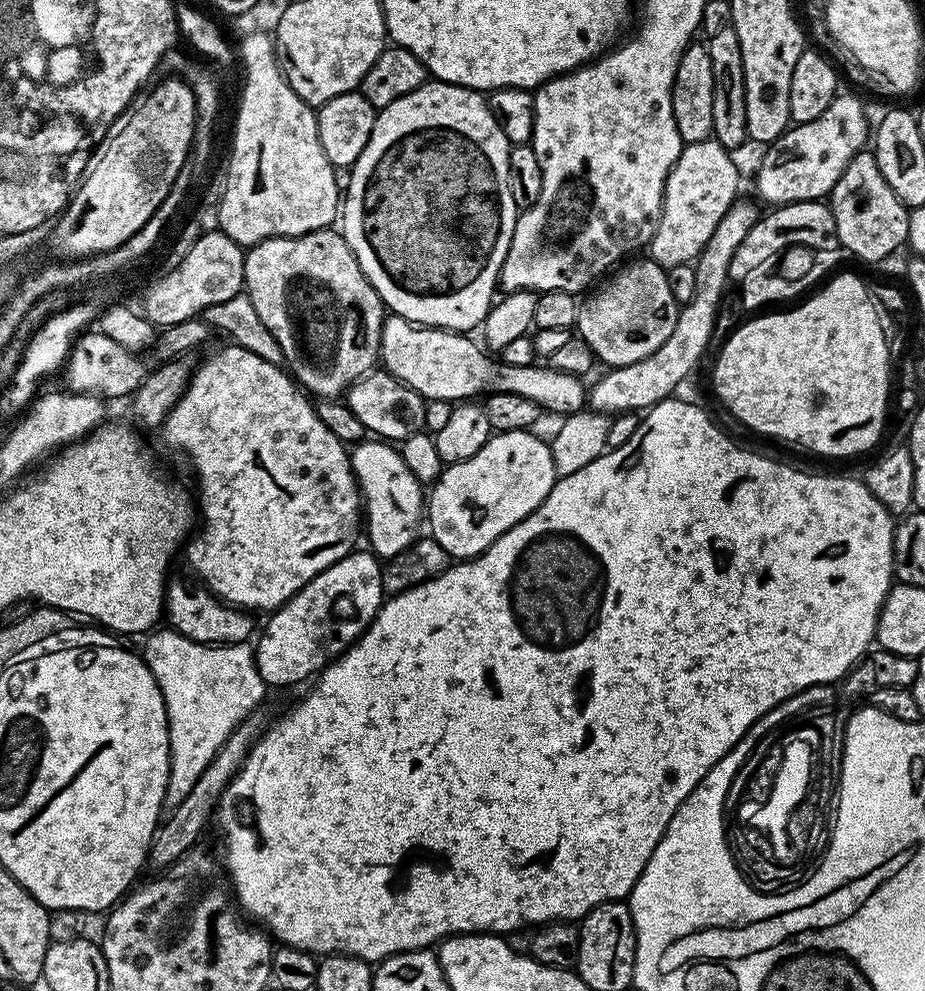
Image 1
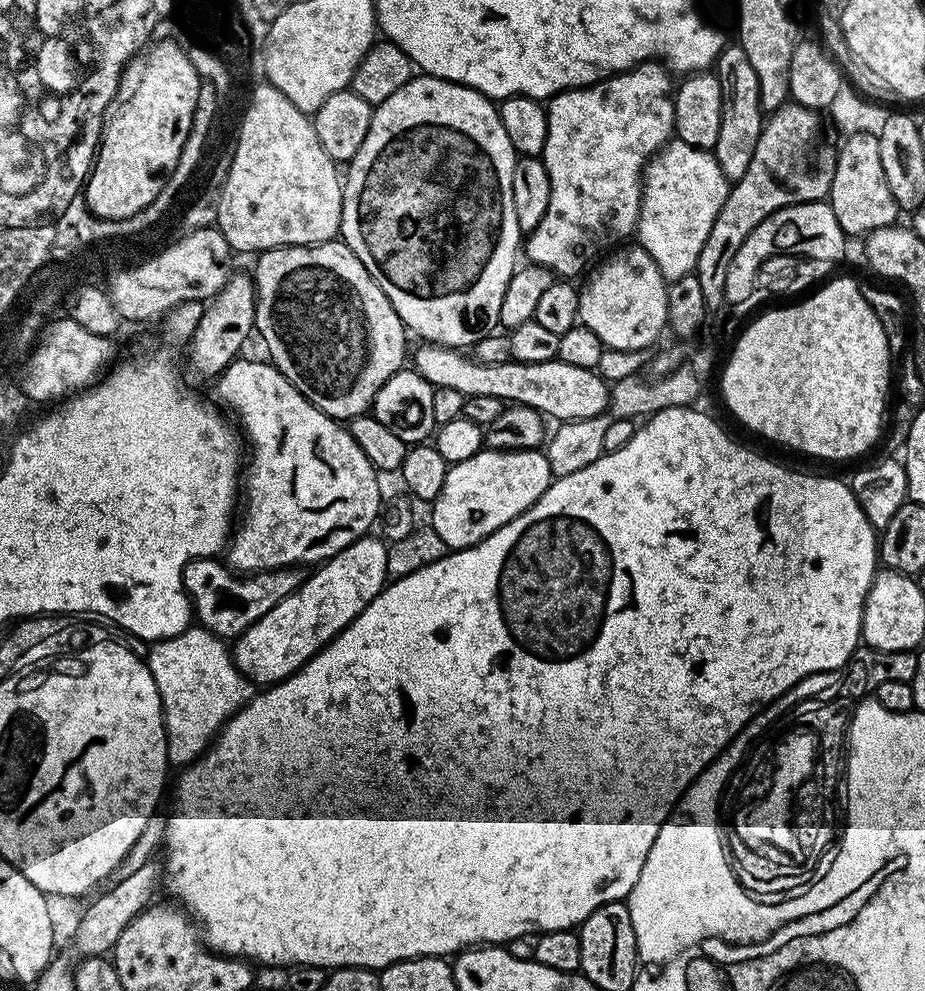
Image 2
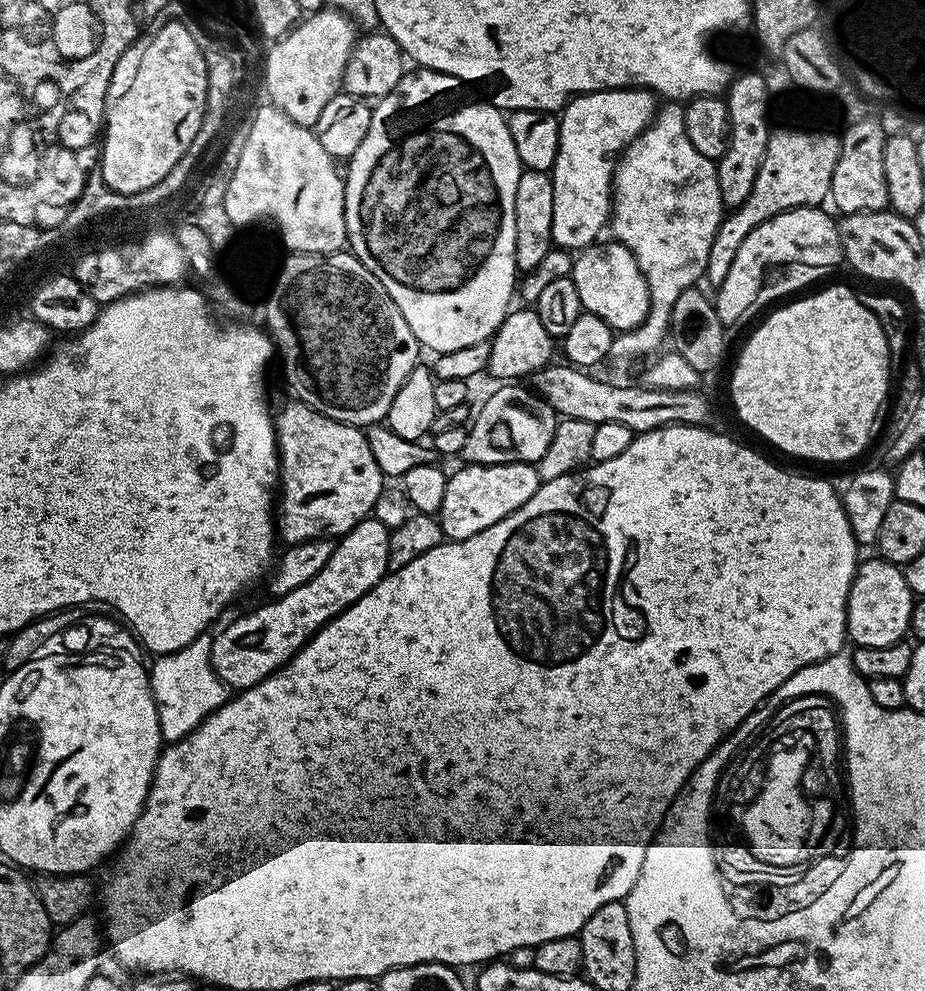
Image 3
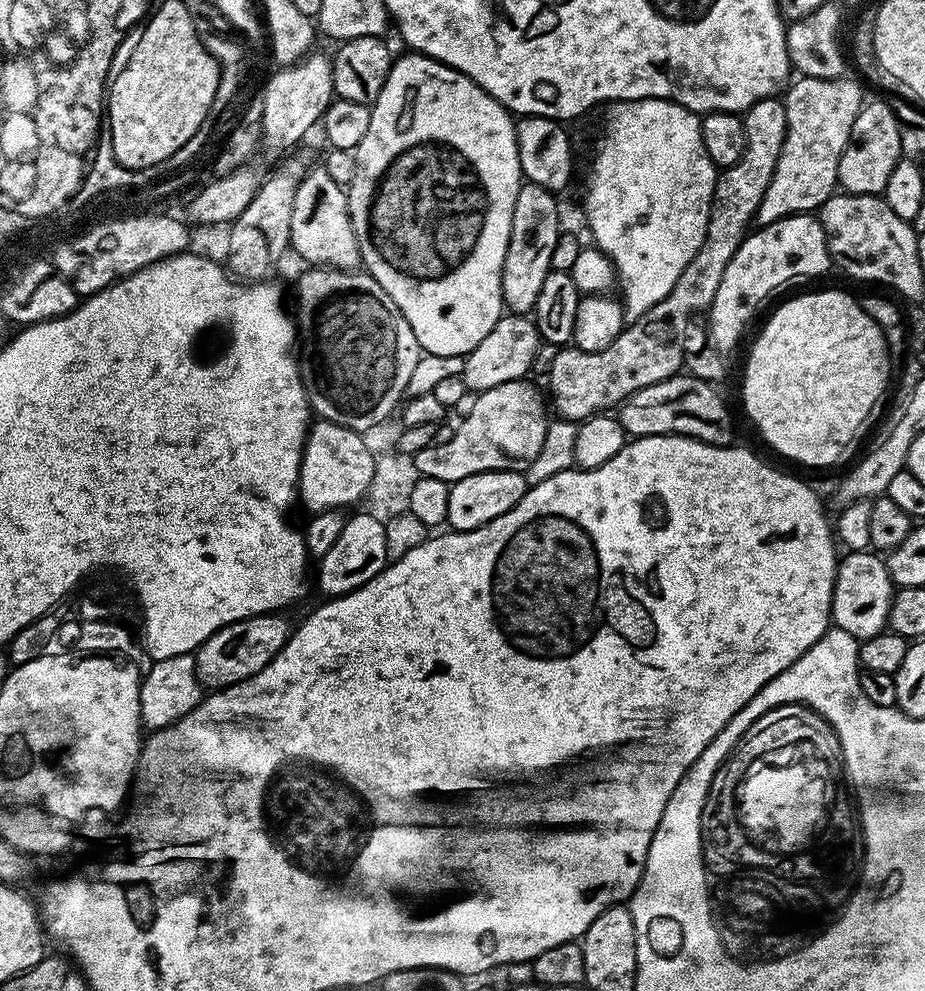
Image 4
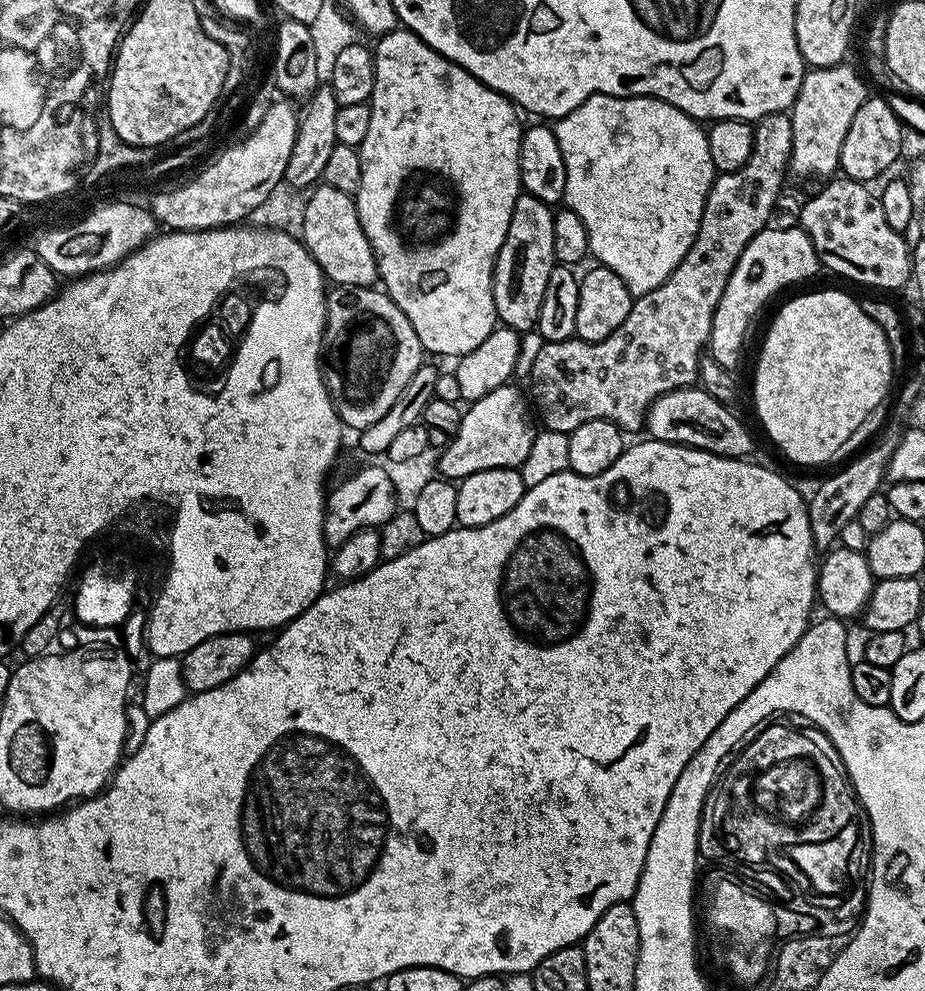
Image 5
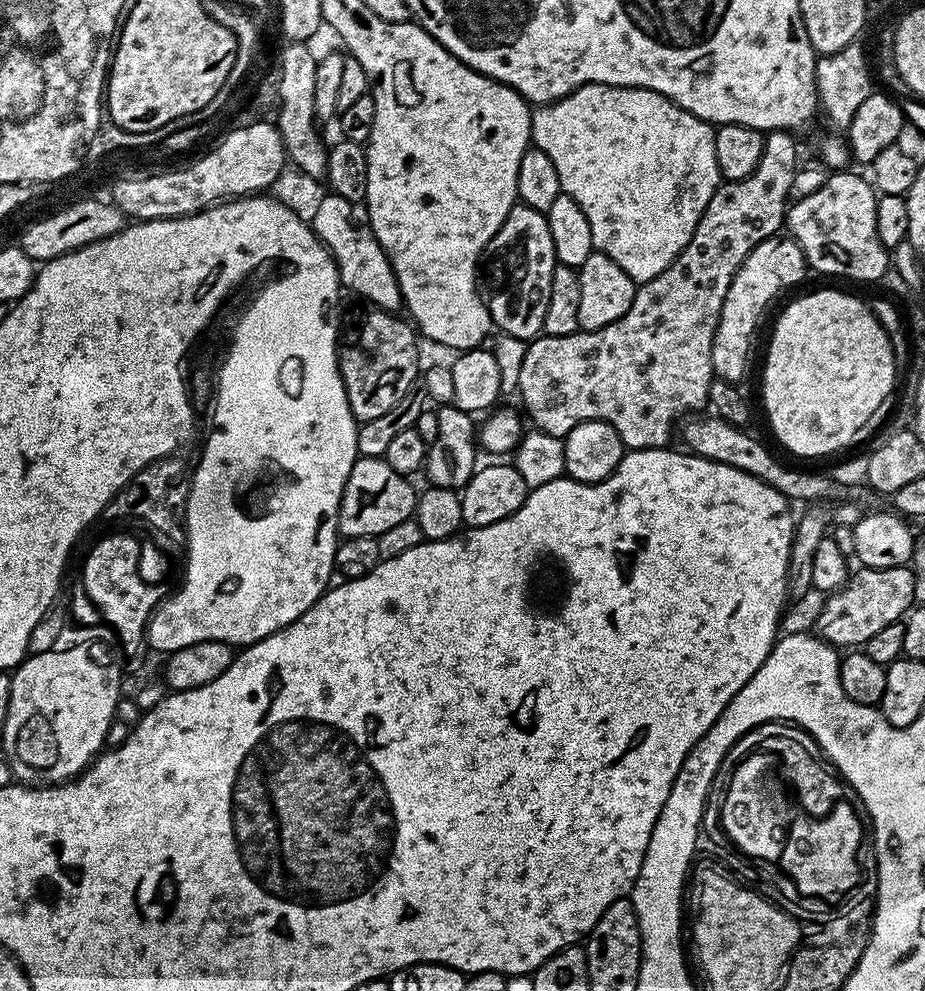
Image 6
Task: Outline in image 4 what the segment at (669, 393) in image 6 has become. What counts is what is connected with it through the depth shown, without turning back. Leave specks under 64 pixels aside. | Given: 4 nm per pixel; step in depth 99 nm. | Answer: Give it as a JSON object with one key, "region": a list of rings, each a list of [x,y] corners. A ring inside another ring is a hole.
{"region":[[[783,99],[754,102],[754,106],[742,114],[742,119],[746,134],[742,158],[717,175],[708,237],[702,242],[698,254],[690,258],[690,266],[682,270],[682,278],[678,278],[674,290],[670,290],[670,294],[642,319],[633,320],[624,327],[618,338],[606,346],[606,350],[583,352],[575,346],[564,346],[547,365],[547,391],[551,403],[554,408],[556,403],[560,411],[557,413],[563,419],[583,422],[590,416],[615,409],[638,390],[646,390],[646,386],[654,386],[654,382],[677,375],[685,367],[686,348],[680,345],[680,335],[695,312],[703,313],[714,302],[714,294],[718,294],[718,285],[722,283],[722,274],[726,274],[726,266],[730,266],[730,258],[734,258],[740,243],[753,227],[762,194],[766,194],[774,166],[778,166],[782,142],[786,142],[786,106]]]}

